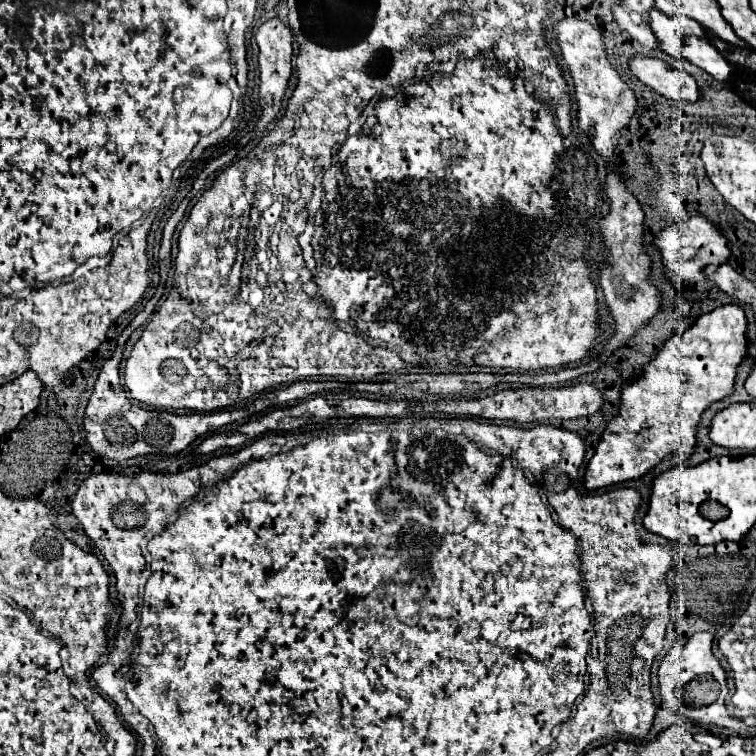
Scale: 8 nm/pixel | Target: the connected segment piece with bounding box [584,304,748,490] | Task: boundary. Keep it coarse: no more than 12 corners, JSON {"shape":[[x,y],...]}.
{"shape":[[728,304],[668,338],[586,468],[588,490],[690,458],[734,394],[748,320]]}

